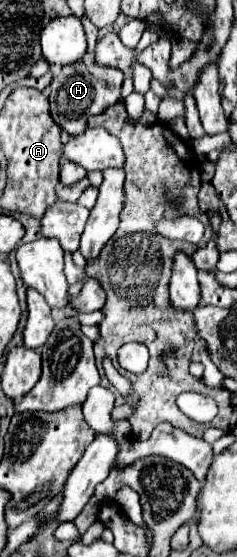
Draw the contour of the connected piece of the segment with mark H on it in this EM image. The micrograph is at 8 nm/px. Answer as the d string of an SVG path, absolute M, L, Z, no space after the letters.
M83 61L71 63L71 65L63 65L59 75L53 77L51 81L51 95L49 95L49 103L51 103L51 117L53 121L67 131L71 137L81 135L87 129L87 119L93 113L105 111L109 105L115 105L121 97L121 85L123 85L123 71L119 69L109 69L103 65L85 65Z

